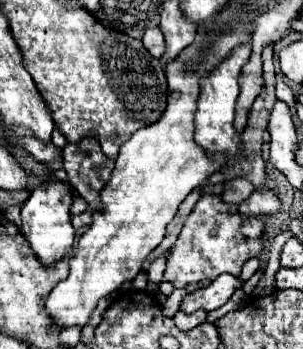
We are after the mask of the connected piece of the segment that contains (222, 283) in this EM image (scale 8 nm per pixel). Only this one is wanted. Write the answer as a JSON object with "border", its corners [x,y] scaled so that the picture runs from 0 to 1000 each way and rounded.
{"border":[[[729,785],[723,797],[710,797],[683,825],[663,825],[637,842],[617,842],[617,854],[604,854],[597,865],[597,888],[630,900],[657,883],[696,894],[710,883],[729,883],[762,842],[776,837],[776,825],[789,825],[802,808],[762,785]]]}

